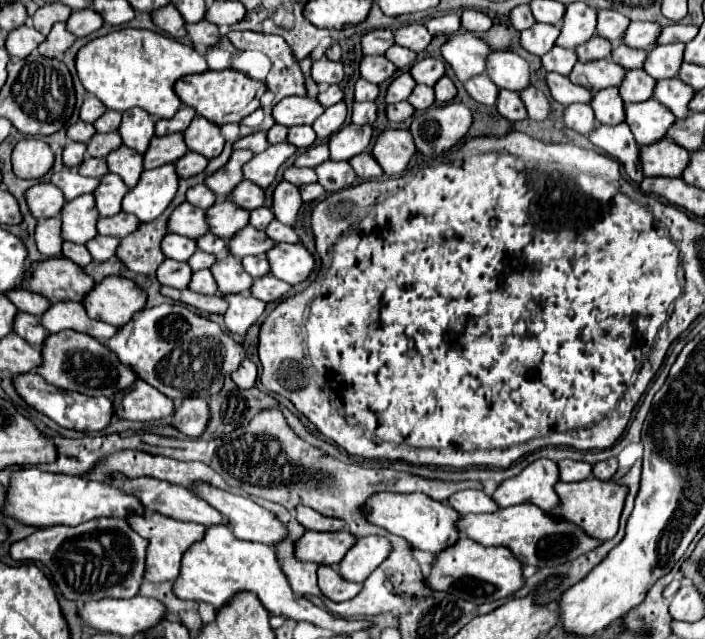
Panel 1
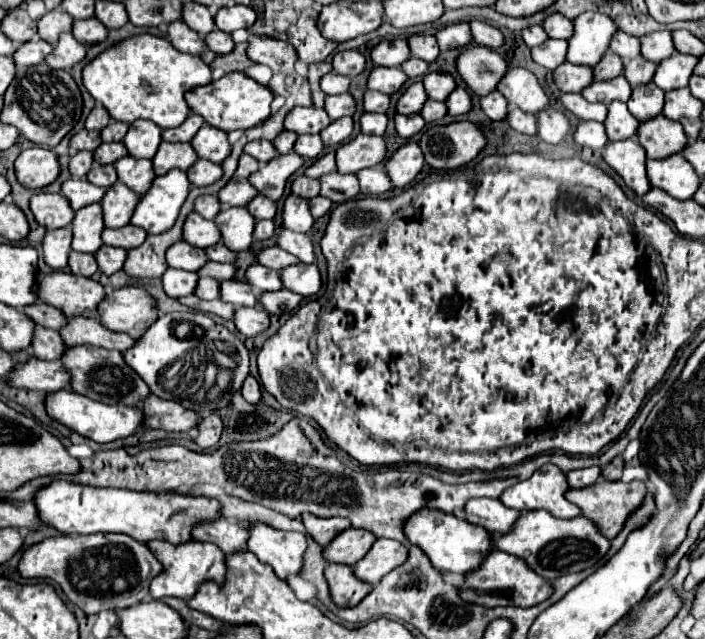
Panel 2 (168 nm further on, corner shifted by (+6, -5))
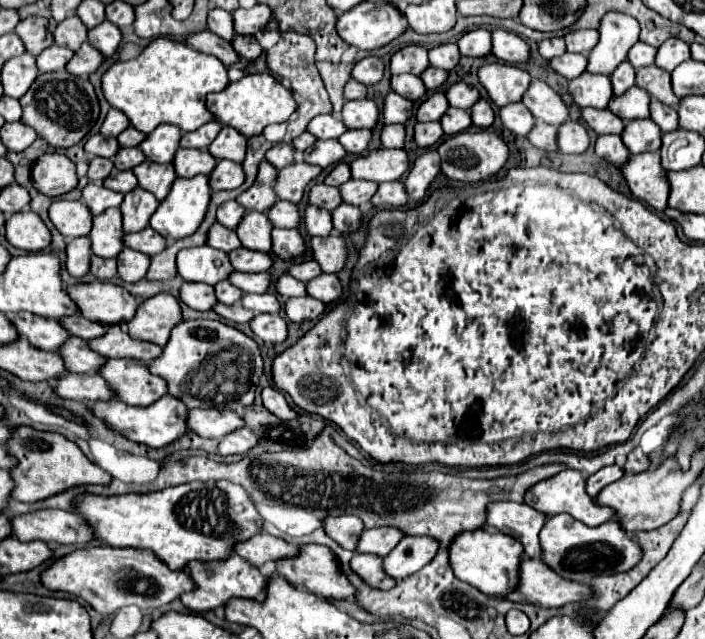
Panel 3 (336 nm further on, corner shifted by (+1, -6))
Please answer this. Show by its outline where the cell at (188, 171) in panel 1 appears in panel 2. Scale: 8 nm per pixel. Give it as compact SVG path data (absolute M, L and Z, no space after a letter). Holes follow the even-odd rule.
M198 160L190 170L186 170L186 176L192 186L208 186L222 176L222 168L210 160Z

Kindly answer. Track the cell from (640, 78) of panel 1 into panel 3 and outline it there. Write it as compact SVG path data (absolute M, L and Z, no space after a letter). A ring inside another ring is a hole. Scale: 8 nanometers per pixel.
M659 101L651 103L651 119L661 127L663 133L679 129L679 115L677 115L677 111L671 111L671 107L667 107L667 105L659 103Z

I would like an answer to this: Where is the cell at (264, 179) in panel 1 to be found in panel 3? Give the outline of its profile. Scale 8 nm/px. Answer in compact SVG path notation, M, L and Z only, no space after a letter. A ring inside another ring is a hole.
M303 161L293 163L291 167L283 167L279 171L279 183L275 183L275 191L279 191L279 199L299 203L305 195L307 185L321 173L321 167L307 165Z

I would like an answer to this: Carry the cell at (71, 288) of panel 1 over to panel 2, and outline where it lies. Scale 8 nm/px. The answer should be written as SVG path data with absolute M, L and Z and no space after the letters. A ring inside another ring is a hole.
M52 272L38 278L38 300L56 306L66 316L96 318L96 306L104 298L102 284L70 272Z

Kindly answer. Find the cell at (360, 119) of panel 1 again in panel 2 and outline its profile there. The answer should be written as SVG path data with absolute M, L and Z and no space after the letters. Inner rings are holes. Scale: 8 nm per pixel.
M364 112L360 116L360 130L364 134L374 134L374 136L382 136L386 130L388 118L386 114L378 114L378 112Z

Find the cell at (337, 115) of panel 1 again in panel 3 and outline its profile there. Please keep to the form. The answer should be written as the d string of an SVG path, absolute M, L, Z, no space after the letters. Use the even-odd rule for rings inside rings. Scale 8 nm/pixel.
M349 129L347 133L343 133L343 135L339 137L339 143L347 149L347 153L361 155L361 153L369 147L371 137L373 137L373 133L371 133L369 129L359 129L359 131Z

